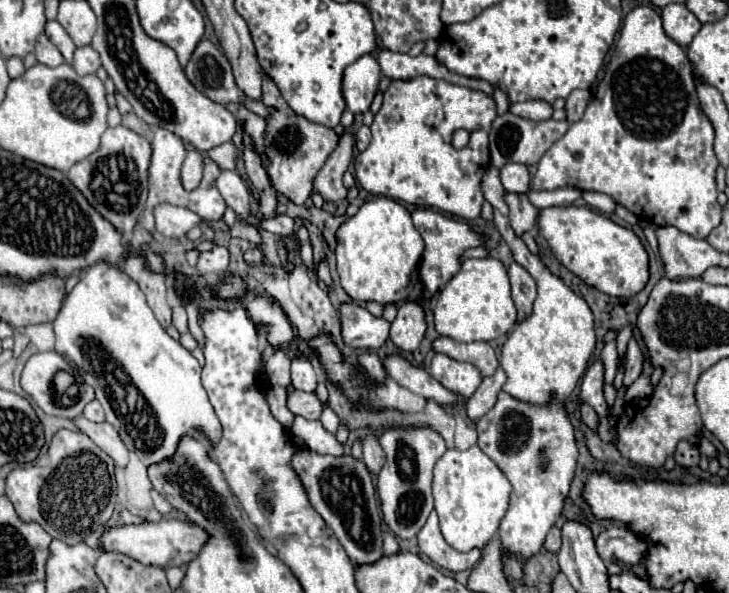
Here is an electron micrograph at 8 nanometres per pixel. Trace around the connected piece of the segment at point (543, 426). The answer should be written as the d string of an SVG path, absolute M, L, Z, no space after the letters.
M499 392L495 406L477 422L477 434L479 448L503 470L513 486L509 510L499 526L501 542L509 554L527 560L541 550L547 532L561 516L577 468L579 448L565 404L557 396L551 396L547 404L529 404Z

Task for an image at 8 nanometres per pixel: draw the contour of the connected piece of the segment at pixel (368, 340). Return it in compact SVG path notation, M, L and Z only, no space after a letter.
M345 302L339 306L341 336L351 348L377 350L389 338L389 322L369 314L357 302Z

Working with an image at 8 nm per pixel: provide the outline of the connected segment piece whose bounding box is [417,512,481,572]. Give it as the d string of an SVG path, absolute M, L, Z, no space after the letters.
M431 512L431 516L425 522L425 526L419 530L417 540L419 540L419 552L421 554L429 556L431 562L435 562L441 568L451 570L451 572L469 570L481 558L481 550L479 548L473 548L469 552L459 552L459 550L451 548L445 542L445 538L443 538L443 534L439 530L437 512Z

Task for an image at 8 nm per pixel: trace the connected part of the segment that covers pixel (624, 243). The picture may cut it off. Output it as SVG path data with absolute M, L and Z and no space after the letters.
M585 206L543 208L537 214L537 228L555 258L599 292L629 298L645 286L645 280L649 280L649 258L641 240L629 228L623 228Z

